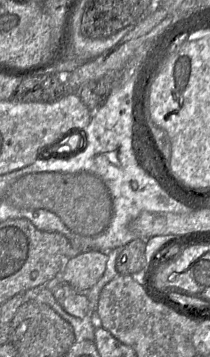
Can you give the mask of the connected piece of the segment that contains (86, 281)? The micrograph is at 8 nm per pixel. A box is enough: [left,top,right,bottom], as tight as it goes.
[61,250,107,291]

